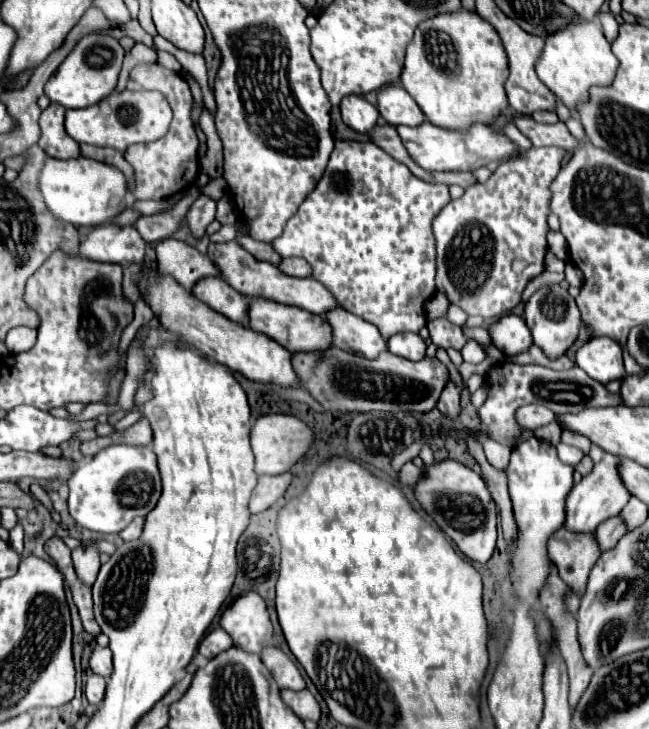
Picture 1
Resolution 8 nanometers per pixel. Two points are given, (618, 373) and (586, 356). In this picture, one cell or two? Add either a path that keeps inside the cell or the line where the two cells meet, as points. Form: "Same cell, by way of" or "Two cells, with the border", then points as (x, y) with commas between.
Same cell, by way of (594, 364)

